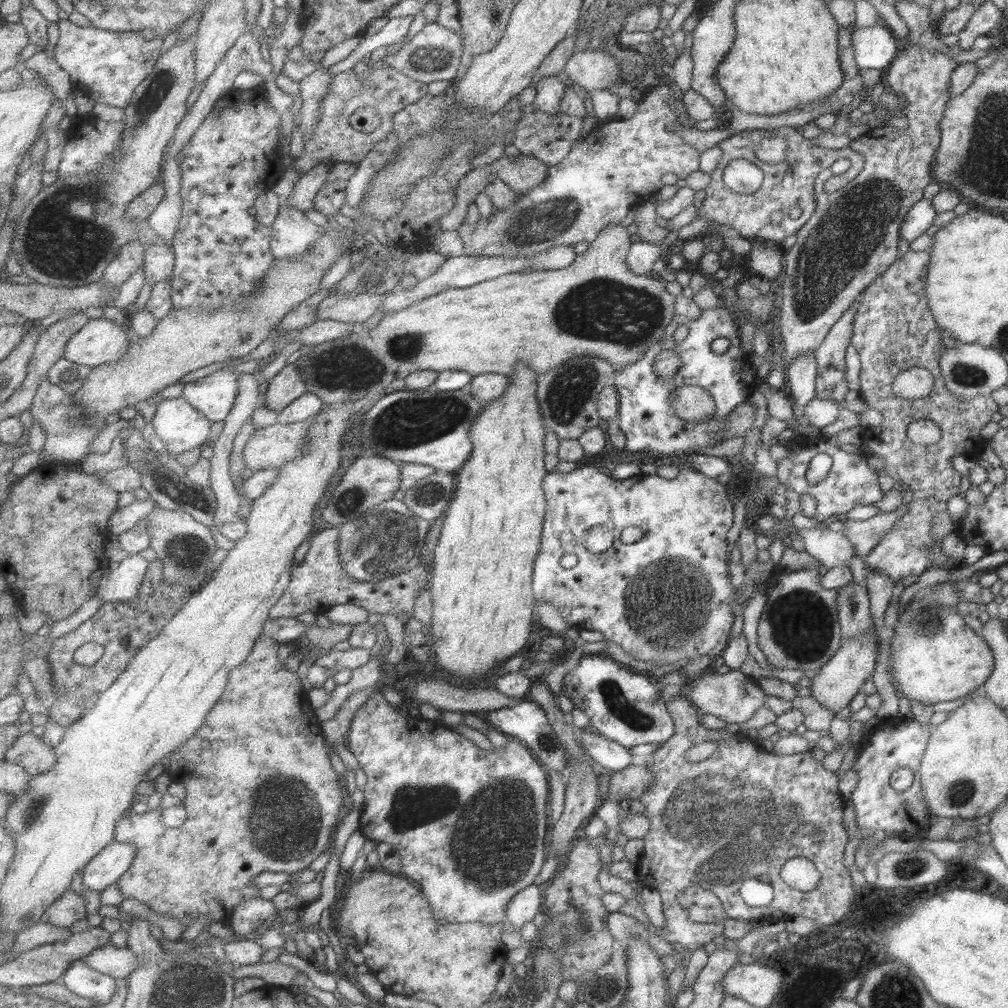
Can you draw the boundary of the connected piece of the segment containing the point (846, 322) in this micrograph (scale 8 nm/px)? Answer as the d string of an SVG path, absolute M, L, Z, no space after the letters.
M863 291L851 302L851 306L835 321L821 344L814 350L814 360L817 369L815 378L815 396L841 402L847 389L845 379L844 354L845 348L851 342L853 332L853 317L857 313L857 305L861 301Z

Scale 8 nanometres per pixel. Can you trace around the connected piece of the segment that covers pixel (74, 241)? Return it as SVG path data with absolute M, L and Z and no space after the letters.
M198 34L183 40L181 44L173 45L158 60L156 67L144 83L133 94L131 103L124 111L121 121L124 124L121 143L117 149L101 165L93 171L85 171L79 175L57 178L51 185L44 186L41 192L31 200L18 222L12 252L17 255L19 262L25 268L23 275L33 278L34 282L53 285L56 287L78 287L99 282L107 271L108 266L117 259L121 248L133 240L141 240L145 245L167 244L152 228L149 220L136 222L127 216L129 204L137 196L149 190L157 178L161 176L165 151L175 137L179 124L183 122L187 111L187 98L191 96L196 86Z

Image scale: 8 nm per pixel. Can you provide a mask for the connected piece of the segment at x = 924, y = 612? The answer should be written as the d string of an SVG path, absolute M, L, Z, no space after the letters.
M940 583L899 606L891 639L887 674L895 692L921 705L949 702L979 691L993 671L994 658L988 644L965 625L957 612L958 592L951 583Z

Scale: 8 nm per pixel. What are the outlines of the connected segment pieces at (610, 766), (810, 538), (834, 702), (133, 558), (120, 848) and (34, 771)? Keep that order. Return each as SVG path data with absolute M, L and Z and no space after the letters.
M591 729L578 731L585 754L599 761L601 767L613 772L625 768L631 762L629 749L597 734Z
M810 527L805 530L797 529L794 536L801 538L803 551L827 570L835 566L848 566L851 557L855 556L853 546L842 531Z
M871 620L870 627L860 638L842 640L842 644L839 645L830 660L816 670L815 676L809 679L810 696L833 714L847 707L852 697L862 688L863 682L872 676L875 658L877 658L877 639L876 628Z
M139 553L128 556L115 570L108 570L93 600L102 600L103 604L138 600L149 568L150 563Z
M114 841L84 868L85 886L93 892L102 893L131 869L136 856L137 850L133 844Z
M27 733L20 735L11 746L6 760L23 765L30 775L41 775L57 764L57 753L41 737Z

